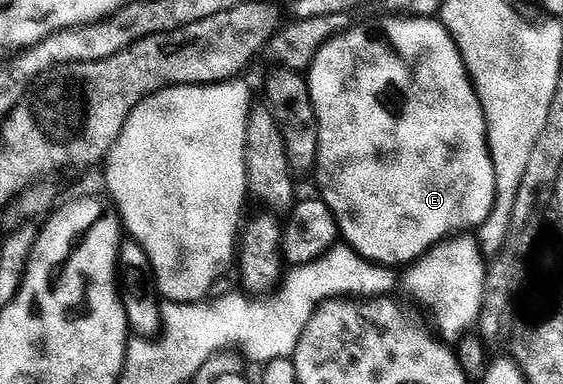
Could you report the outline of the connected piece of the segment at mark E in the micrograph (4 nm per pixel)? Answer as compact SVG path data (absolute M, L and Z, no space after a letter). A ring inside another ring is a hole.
M387 18L380 28L358 28L352 26L345 32L327 40L321 46L321 50L315 55L315 61L312 62L309 71L306 73L305 87L311 97L311 107L315 109L315 117L319 123L319 145L317 146L317 154L315 155L315 163L313 165L313 173L315 172L315 180L319 183L318 195L327 204L332 215L335 216L335 224L339 228L339 236L342 243L351 248L358 256L364 260L378 264L380 266L396 266L395 264L403 264L402 266L410 265L412 262L418 261L429 250L428 246L442 244L444 240L454 237L456 234L466 233L468 230L479 229L487 218L490 216L491 208L495 202L495 167L491 161L491 151L487 145L487 119L483 113L483 107L479 101L479 95L475 92L475 86L471 82L471 76L467 73L465 62L461 58L459 48L453 42L453 38L446 30L443 29L442 23L435 18ZM339 76L344 76L347 81L344 82L343 100L339 100Z

